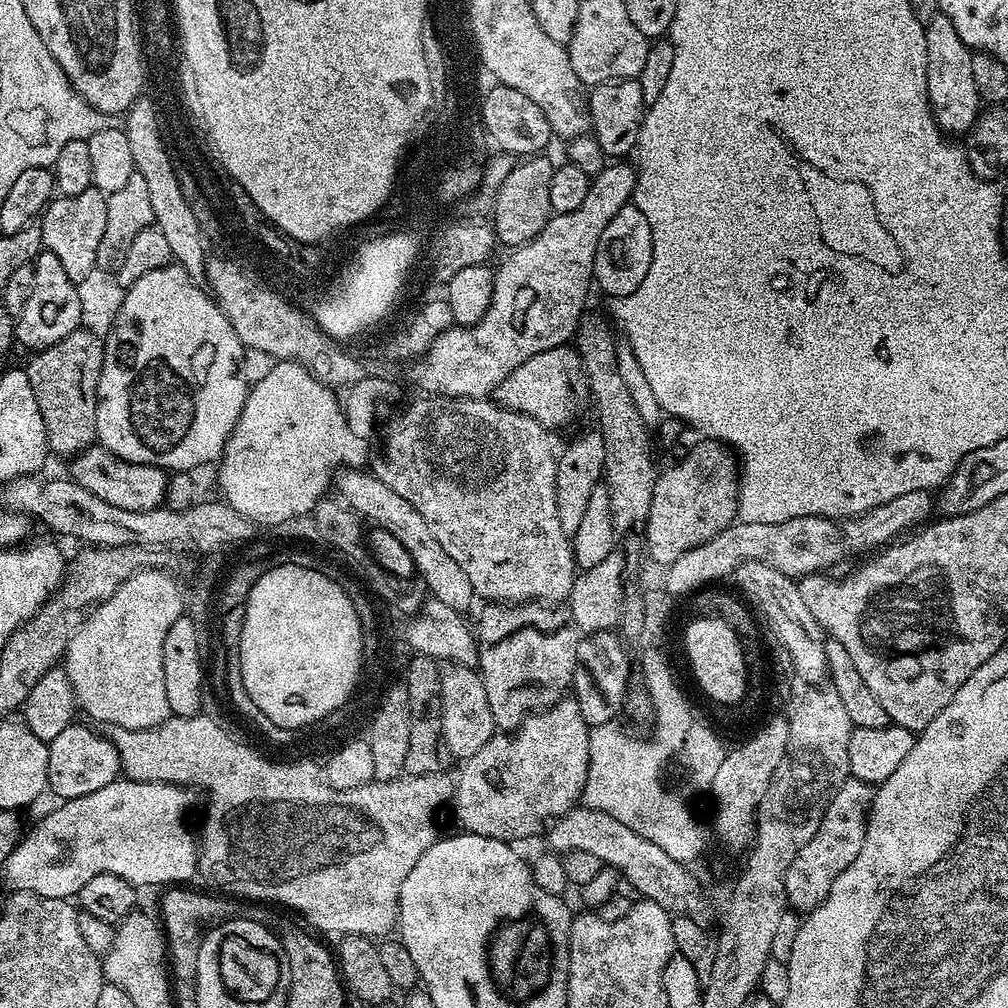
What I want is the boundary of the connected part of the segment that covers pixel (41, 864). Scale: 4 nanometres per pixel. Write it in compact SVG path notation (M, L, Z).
M117 778L110 782L110 786L94 790L94 794L82 794L82 798L57 803L53 812L46 813L29 832L27 829L21 835L19 844L6 858L2 865L6 889L32 891L46 898L67 900L79 894L90 878L103 872L118 874L118 878L126 878L126 882L137 886L176 886L188 882L192 875L197 875L200 863L197 837L184 821L192 804L191 794L187 787L178 784Z

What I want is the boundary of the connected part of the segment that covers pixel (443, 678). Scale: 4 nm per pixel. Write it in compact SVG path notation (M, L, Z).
M444 662L440 664L440 701L442 702L442 734L444 747L449 757L457 756L457 761L469 760L497 731L494 718L490 714L490 702L486 702L486 686L482 682L479 671L470 664Z

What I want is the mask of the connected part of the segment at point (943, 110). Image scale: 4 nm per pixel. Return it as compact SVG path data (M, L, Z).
M943 14L930 18L930 22L924 25L924 37L926 38L926 82L928 83L928 101L932 107L932 113L936 119L936 125L941 132L952 138L963 137L976 121L982 111L982 101L978 90L974 86L974 73L970 62L972 61L973 49L958 38L958 30L954 30L954 22Z

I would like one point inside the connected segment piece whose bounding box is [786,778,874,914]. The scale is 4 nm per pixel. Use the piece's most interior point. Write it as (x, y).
(840, 835)

